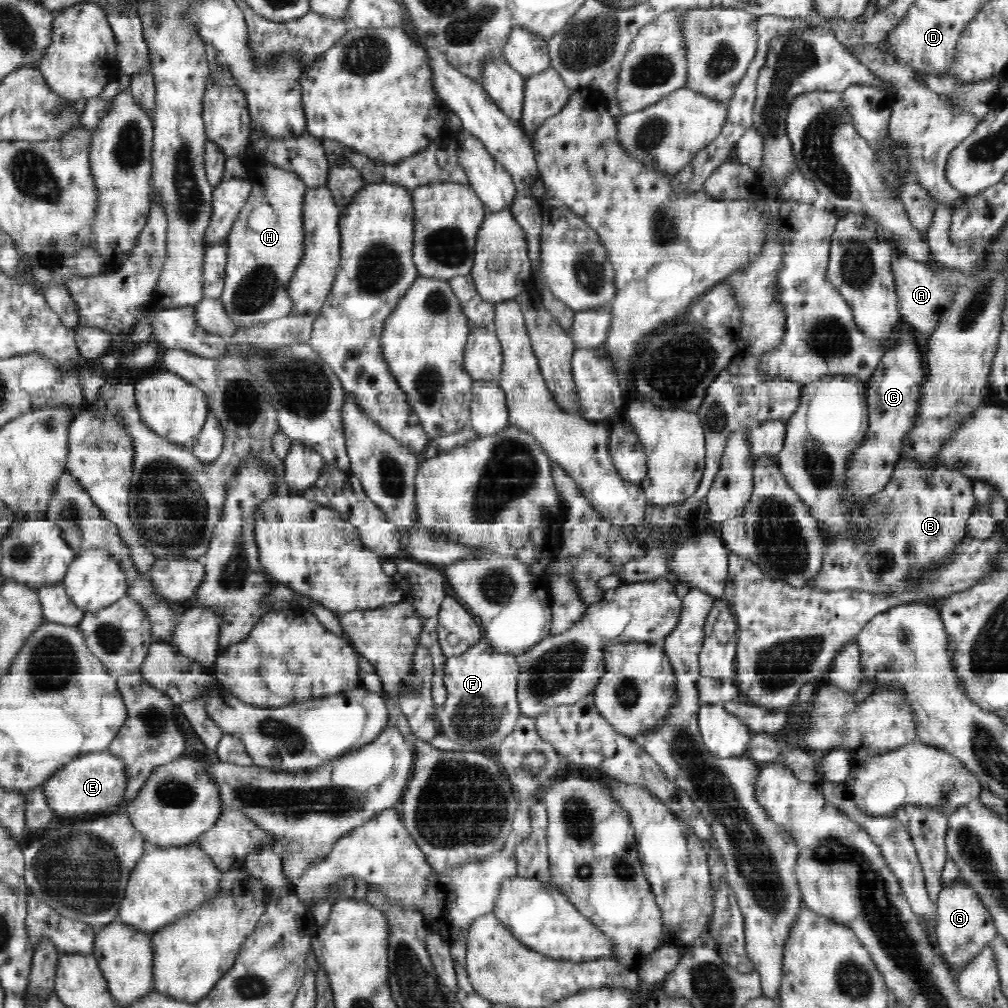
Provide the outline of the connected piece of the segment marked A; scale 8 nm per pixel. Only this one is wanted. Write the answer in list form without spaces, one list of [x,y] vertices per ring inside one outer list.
[[[899,252],[895,253],[889,265],[896,286],[899,314],[902,320],[911,324],[915,330],[931,333],[951,307],[954,292],[957,292],[961,284],[962,271],[956,267],[946,266],[944,263],[926,265],[922,261],[909,259]]]

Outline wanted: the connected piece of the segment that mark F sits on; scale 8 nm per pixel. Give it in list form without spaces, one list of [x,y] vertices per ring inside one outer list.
[[[484,637],[464,654],[447,658],[444,668],[446,701],[435,708],[435,713],[438,715],[439,732],[443,732],[452,742],[458,744],[460,750],[492,750],[512,732],[521,715],[517,698],[518,677],[517,655],[496,651]]]

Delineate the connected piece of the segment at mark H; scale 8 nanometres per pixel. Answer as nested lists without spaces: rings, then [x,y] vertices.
[[[271,164],[261,167],[252,178],[249,197],[224,240],[228,243],[228,258],[224,288],[219,298],[236,330],[291,313],[292,298],[288,297],[288,284],[303,258],[307,189],[306,183],[294,171]]]

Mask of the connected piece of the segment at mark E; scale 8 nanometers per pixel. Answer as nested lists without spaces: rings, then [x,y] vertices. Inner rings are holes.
[[[108,749],[80,755],[52,774],[44,787],[44,795],[53,814],[100,813],[108,808],[122,808],[127,790],[128,774],[124,761]]]

